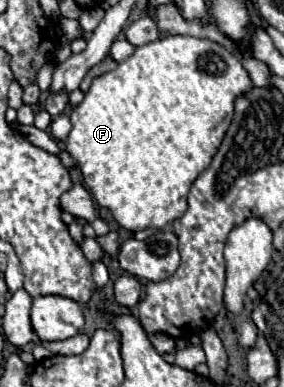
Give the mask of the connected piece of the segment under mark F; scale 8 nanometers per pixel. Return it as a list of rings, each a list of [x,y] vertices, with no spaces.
[[[169,35],[165,39],[157,39],[153,43],[141,45],[135,49],[135,53],[121,61],[113,71],[103,73],[99,77],[93,79],[89,91],[85,93],[85,99],[73,107],[69,111],[71,117],[71,133],[67,135],[65,141],[65,149],[71,153],[71,157],[77,161],[77,167],[83,173],[83,187],[87,191],[91,191],[91,197],[99,203],[99,207],[105,207],[111,211],[111,215],[115,217],[115,221],[127,229],[127,231],[143,231],[143,229],[163,229],[165,225],[173,223],[177,217],[181,217],[187,209],[187,193],[191,183],[197,179],[197,175],[201,171],[205,171],[209,167],[209,161],[213,159],[213,153],[217,153],[229,125],[233,119],[233,103],[235,97],[239,97],[241,93],[249,91],[253,87],[249,73],[245,71],[245,67],[241,65],[241,61],[237,57],[233,57],[225,47],[209,41],[209,39],[199,39],[199,37],[187,37],[187,35]]]

